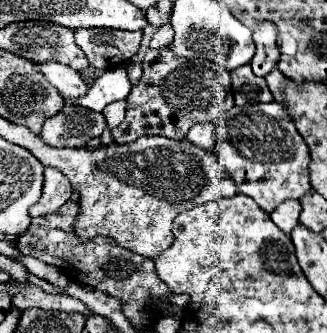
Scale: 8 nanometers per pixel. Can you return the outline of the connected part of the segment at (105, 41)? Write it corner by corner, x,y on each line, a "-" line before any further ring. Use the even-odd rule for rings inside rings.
80,28
74,32
76,44
84,50
92,68
114,68
130,60
140,46
140,30
104,30

